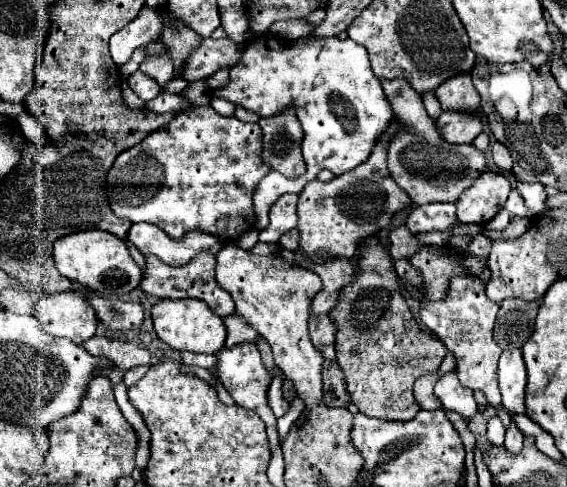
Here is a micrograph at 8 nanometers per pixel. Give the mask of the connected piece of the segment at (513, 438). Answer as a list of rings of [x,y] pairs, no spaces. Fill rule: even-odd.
[[[515,421],[511,423],[511,427],[507,429],[507,435],[505,435],[505,447],[513,453],[519,453],[521,447],[523,447],[523,433],[519,431],[519,427],[515,425]]]

